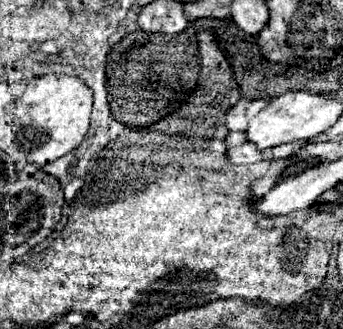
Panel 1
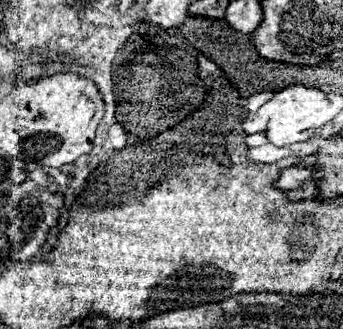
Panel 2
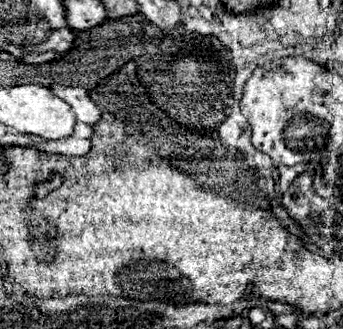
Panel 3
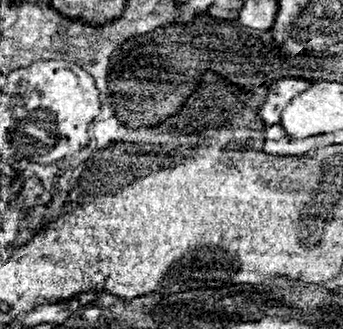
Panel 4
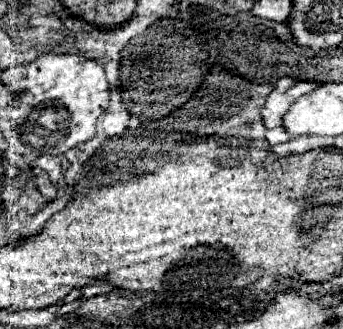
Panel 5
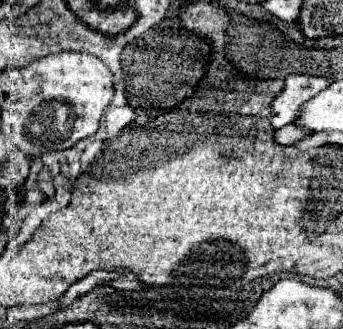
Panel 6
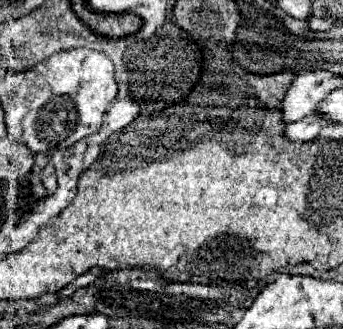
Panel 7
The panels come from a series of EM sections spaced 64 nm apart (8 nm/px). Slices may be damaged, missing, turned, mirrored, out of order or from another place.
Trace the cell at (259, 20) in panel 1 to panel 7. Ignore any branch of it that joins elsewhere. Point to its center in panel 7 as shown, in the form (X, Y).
(297, 4)

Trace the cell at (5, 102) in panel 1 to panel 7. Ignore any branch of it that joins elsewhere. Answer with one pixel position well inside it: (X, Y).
(52, 106)

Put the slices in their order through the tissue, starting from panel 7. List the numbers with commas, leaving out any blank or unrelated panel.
7, 6, 5, 4, 3, 2, 1

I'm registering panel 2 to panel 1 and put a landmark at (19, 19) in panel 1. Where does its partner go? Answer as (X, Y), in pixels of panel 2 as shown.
(27, 21)

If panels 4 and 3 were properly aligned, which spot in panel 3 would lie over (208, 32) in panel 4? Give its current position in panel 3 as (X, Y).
(130, 27)

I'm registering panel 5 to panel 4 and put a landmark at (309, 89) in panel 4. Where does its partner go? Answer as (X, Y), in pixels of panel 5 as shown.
(303, 93)

